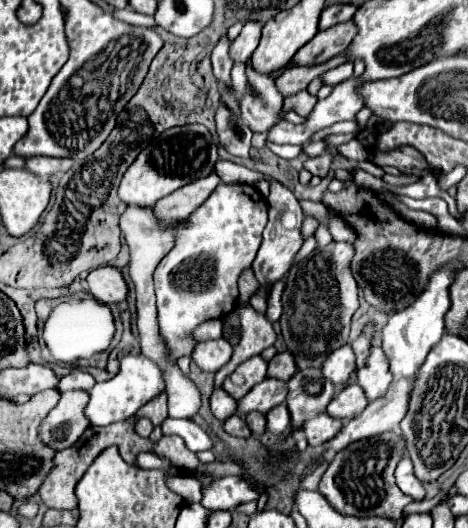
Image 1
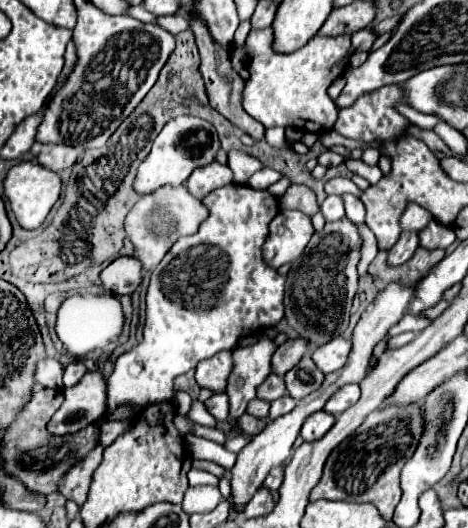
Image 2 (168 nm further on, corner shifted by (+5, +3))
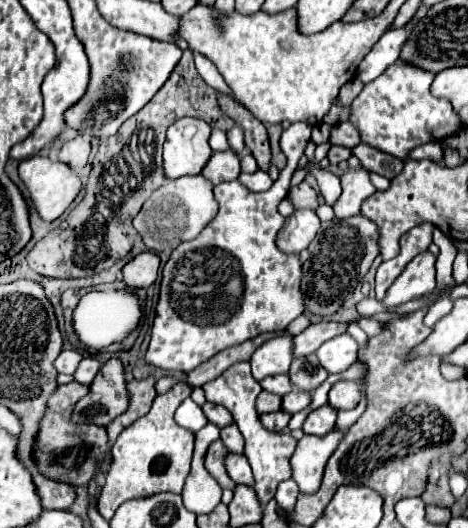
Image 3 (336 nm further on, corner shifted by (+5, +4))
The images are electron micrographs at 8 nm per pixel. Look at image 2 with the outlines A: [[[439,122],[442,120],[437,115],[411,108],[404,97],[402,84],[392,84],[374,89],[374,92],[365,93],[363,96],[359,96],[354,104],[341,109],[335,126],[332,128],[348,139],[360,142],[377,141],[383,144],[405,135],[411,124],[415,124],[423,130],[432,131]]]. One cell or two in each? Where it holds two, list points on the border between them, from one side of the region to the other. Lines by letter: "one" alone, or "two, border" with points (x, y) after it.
A: two, border (406, 104), (400, 102), (394, 107), (412, 123)

